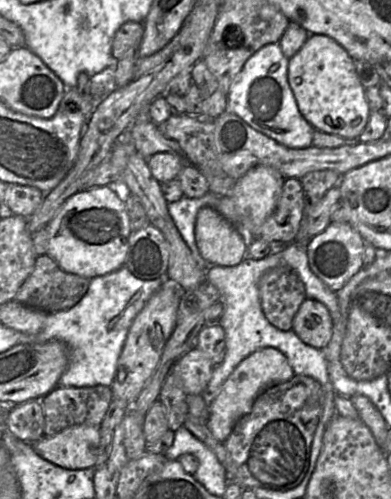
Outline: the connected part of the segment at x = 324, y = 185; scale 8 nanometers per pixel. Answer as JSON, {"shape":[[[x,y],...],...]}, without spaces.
{"shape":[[[334,170],[312,171],[300,178],[305,201],[304,216],[326,195],[334,186],[338,186],[342,174]]]}

